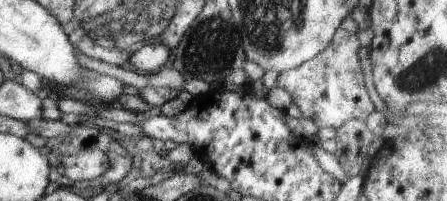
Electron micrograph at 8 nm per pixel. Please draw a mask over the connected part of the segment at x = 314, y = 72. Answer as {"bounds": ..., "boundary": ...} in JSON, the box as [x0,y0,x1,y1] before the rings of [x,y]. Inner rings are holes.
{"bounds":[277,28,376,129],"boundary":[[[339,28],[331,43],[314,55],[313,59],[278,74],[277,86],[290,94],[293,103],[301,111],[301,118],[311,119],[319,129],[321,127],[337,129],[345,121],[365,120],[376,111],[373,101],[369,98],[359,62],[361,47],[356,33]]]}

